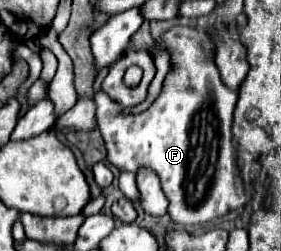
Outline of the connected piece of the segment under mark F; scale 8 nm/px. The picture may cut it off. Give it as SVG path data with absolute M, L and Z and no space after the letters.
M173 27L159 39L155 45L149 47L151 53L157 49L169 49L171 51L171 65L175 65L173 71L167 73L163 81L163 91L155 99L155 103L141 115L121 115L123 107L115 101L111 101L103 91L95 95L97 105L97 123L105 139L107 147L107 159L121 171L129 171L137 175L139 169L151 169L159 181L161 187L169 199L167 213L171 215L171 221L177 225L201 225L213 219L219 219L227 215L229 211L243 207L249 197L241 197L239 193L239 181L235 175L235 147L231 143L231 123L233 123L233 109L237 103L235 91L227 91L223 87L223 81L219 79L219 71L215 63L207 63L201 43L207 35L203 31L197 31L193 27Z

